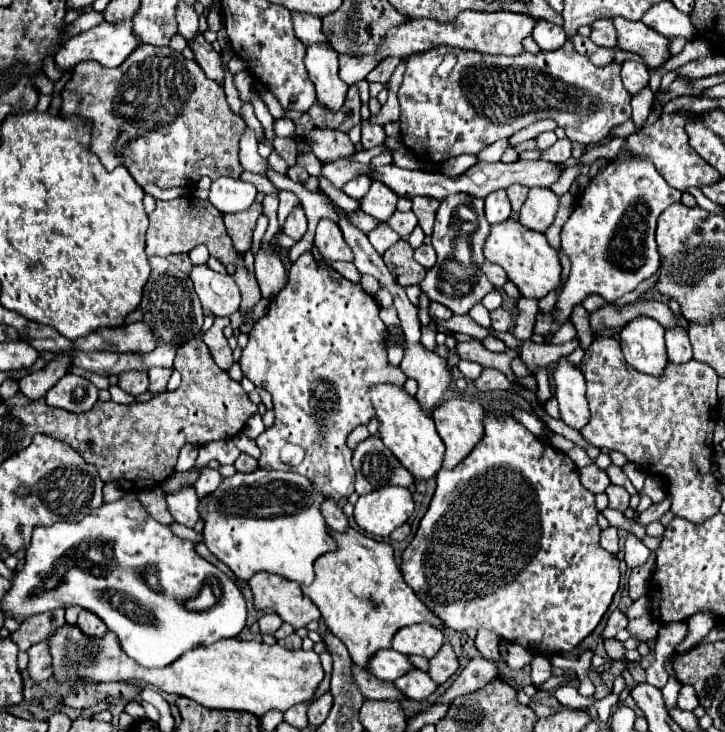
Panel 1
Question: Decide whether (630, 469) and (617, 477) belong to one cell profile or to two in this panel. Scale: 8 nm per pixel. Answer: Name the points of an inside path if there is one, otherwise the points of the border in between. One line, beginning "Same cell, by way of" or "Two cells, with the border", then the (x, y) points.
Two cells, with the border (622, 468), (622, 471), (628, 476), (628, 479), (630, 479), (632, 485), (634, 485), (636, 492)

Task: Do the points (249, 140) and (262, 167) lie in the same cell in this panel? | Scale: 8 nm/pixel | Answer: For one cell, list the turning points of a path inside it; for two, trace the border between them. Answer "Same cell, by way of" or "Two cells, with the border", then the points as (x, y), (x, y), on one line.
Same cell, by way of (260, 167)

